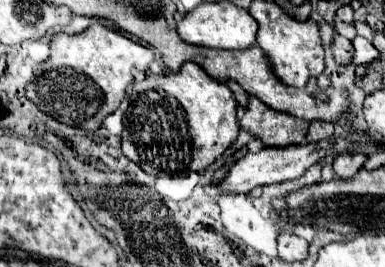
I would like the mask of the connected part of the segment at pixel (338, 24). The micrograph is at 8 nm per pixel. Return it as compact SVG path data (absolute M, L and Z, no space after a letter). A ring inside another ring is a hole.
M337 16L334 17L335 28L339 34L346 37L347 39L353 41L353 39L357 36L357 31L352 24L345 24Z

